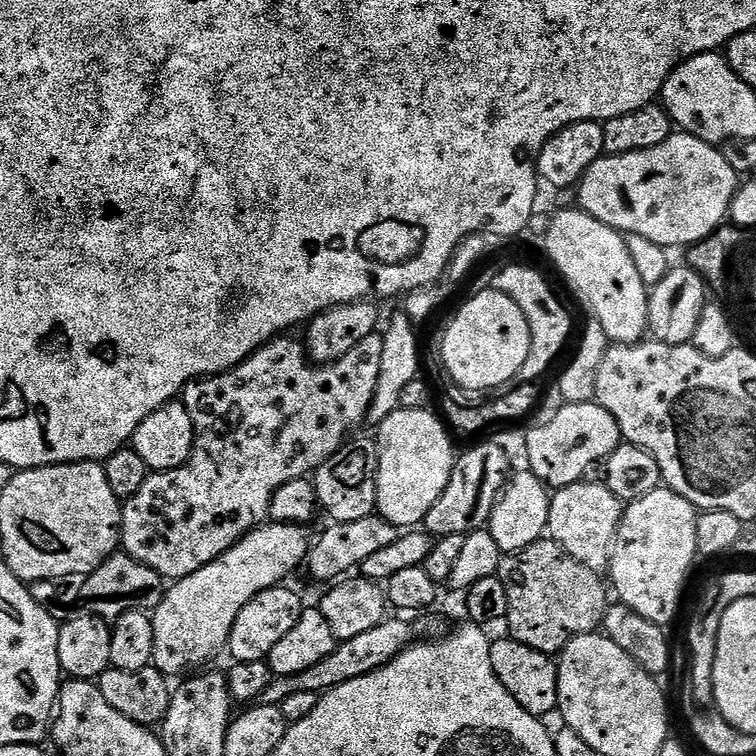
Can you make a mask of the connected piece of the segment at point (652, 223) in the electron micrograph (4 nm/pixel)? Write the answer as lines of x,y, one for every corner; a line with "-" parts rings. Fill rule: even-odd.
673,134
670,138
666,138
666,142
662,142
662,146
654,146
650,150
638,150
630,154
622,154
621,156
601,156
590,166
590,170
586,170
586,174
580,179
578,185
578,193
580,192
580,201
578,207
581,212
590,214
594,218
598,218
598,222
602,222
606,226
610,226
614,231
621,234
642,234
642,238
650,238
650,242
658,242
658,246
675,250
687,249
689,246
705,240
711,232
715,232
729,219
732,200
736,197
738,191
738,174
734,170
734,166
730,166
730,162
724,157
723,151
715,144
708,144
704,140
699,140
697,136
687,134

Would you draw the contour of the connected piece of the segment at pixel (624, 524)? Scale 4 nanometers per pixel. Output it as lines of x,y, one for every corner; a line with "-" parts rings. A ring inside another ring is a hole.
666,486
631,501
623,509
606,569
607,575
612,575
610,588
619,603
630,606
634,614
642,614
642,618
650,622
671,625
684,596
688,571
698,560
697,515
698,510
693,504

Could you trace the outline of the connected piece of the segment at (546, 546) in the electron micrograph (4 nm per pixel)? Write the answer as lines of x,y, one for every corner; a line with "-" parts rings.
550,538
505,555
498,575
502,586
506,586
507,635
522,642
522,646
559,654
575,636
591,636
604,623
610,592
605,581
604,584
600,581
601,573
570,558
570,554

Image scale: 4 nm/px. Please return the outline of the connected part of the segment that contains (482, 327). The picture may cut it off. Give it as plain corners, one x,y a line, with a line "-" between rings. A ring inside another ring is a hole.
485,290
461,306
460,313
444,332
440,356
444,359
447,379
451,383
457,384
465,393
488,394
515,381
530,353
530,342
530,328
522,310
518,310
518,306
514,306
514,302
506,298
506,294

